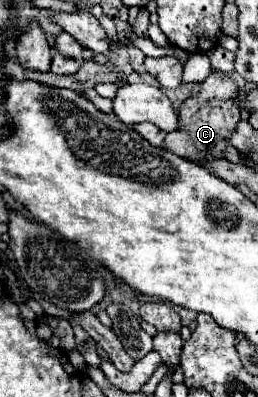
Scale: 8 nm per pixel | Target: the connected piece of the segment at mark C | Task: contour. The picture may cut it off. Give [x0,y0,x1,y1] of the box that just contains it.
[166,72,240,160]

